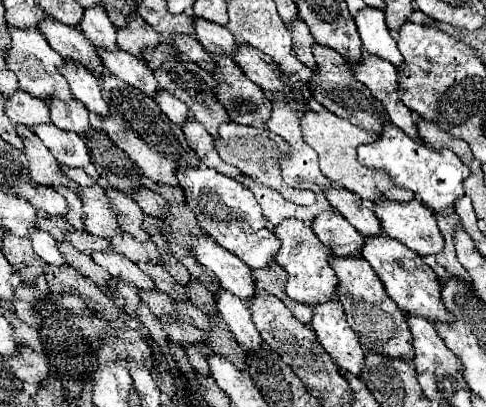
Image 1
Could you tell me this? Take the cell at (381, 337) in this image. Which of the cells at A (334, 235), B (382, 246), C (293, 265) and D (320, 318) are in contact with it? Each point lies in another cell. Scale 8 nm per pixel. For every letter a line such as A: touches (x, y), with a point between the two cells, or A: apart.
A: touches (345, 255)
B: touches (382, 284)
C: touches (336, 276)
D: touches (348, 323)

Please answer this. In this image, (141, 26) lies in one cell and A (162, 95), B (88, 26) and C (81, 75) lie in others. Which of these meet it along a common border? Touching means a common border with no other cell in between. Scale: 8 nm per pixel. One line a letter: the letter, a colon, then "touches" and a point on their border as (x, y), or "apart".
A: apart
B: touches (116, 37)
C: apart

